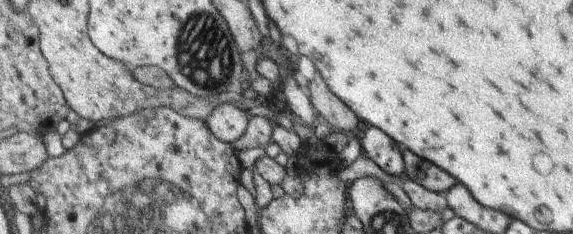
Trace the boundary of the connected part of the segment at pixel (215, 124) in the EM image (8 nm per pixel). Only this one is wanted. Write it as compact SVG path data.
M225 103L216 106L206 122L220 141L230 144L245 135L250 120L251 117L246 117L245 111L235 103Z

